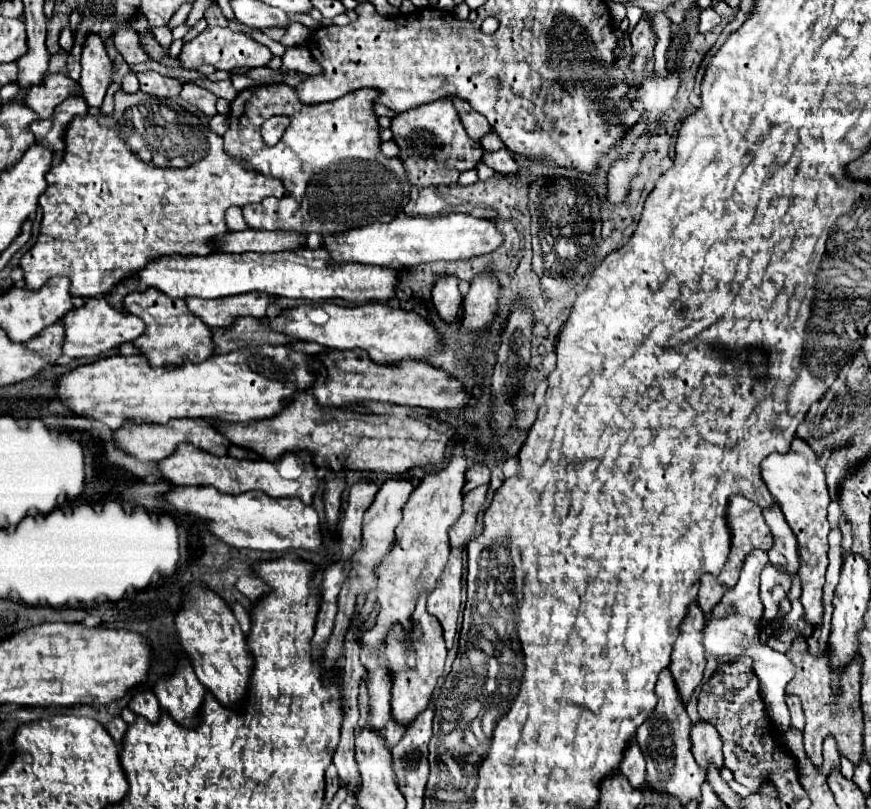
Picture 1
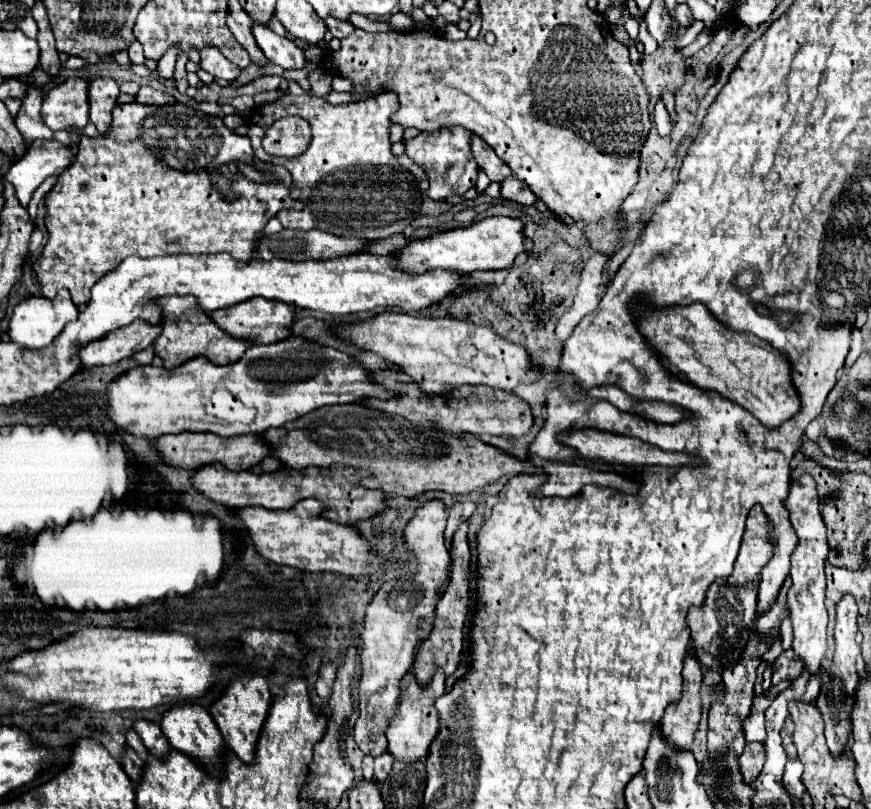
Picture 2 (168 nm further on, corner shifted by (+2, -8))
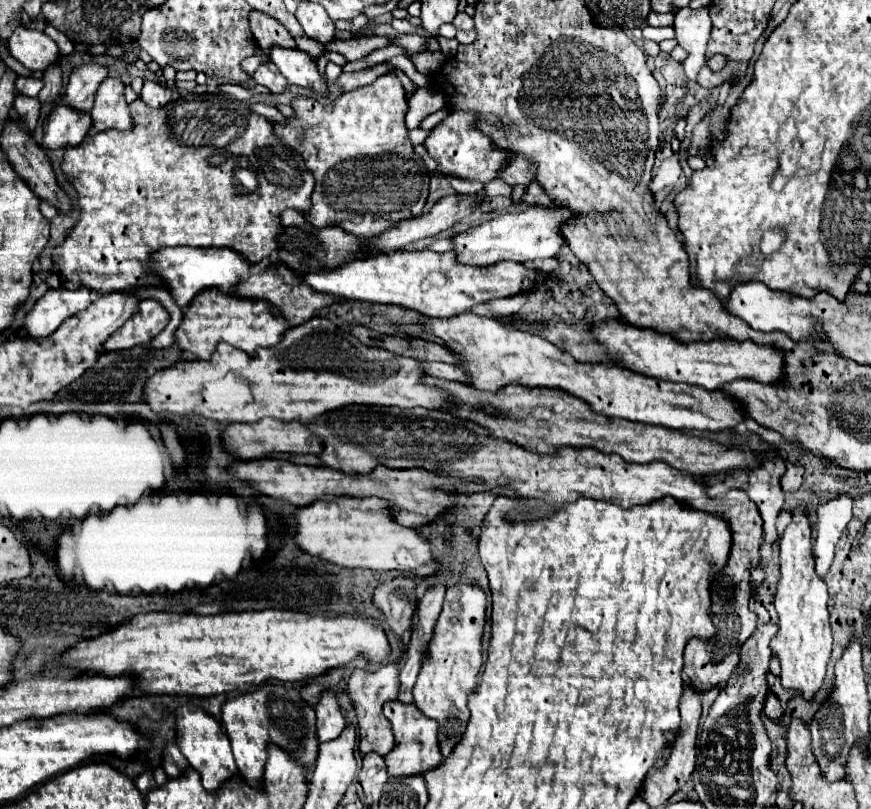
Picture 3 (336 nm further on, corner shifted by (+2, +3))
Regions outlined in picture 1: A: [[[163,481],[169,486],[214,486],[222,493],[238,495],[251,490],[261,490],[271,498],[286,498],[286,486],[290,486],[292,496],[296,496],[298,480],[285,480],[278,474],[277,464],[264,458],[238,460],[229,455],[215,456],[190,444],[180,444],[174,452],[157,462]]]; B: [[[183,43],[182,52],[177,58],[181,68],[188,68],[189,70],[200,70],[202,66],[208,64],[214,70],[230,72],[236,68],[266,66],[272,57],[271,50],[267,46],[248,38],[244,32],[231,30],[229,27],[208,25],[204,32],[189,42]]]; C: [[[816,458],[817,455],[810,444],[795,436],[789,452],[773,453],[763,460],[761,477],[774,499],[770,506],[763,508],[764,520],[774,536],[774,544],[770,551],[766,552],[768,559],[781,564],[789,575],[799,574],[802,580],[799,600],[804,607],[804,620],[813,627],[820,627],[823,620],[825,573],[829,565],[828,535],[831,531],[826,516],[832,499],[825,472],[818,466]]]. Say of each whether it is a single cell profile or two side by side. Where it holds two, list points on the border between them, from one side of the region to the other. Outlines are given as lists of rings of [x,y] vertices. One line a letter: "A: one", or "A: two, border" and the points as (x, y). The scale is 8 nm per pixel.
A: one
B: one
C: two, border (774, 499), (796, 540), (797, 572)

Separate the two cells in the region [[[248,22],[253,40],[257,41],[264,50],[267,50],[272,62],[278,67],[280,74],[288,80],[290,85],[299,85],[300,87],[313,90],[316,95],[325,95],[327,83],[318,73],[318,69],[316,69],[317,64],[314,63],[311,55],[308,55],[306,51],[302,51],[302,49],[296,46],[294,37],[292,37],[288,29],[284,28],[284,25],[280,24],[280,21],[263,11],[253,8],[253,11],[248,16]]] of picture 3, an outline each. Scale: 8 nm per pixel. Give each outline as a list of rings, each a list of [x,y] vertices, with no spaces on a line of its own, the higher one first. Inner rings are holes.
[[[253,8],[248,16],[248,22],[253,40],[257,41],[264,50],[270,46],[296,47],[295,39],[288,29],[271,15]]]
[[[270,46],[267,47],[267,53],[290,85],[299,85],[313,90],[316,95],[325,95],[327,83],[318,73],[317,64],[306,51],[302,51],[298,46]]]

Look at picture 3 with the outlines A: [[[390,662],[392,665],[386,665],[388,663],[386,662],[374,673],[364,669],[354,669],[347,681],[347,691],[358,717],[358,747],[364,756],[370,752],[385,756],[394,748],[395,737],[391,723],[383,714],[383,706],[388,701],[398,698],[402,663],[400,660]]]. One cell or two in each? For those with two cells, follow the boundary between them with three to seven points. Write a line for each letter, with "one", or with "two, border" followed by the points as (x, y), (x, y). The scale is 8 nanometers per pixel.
A: one

